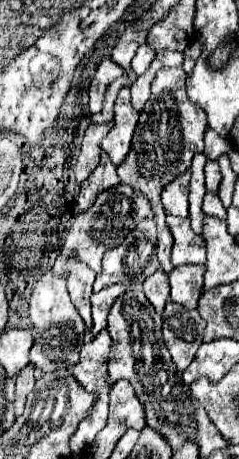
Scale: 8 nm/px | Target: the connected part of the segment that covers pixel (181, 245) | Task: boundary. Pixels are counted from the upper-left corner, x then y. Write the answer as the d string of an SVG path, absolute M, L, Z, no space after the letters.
M167 216L167 224L169 224L173 238L175 238L173 254L171 254L173 266L205 264L205 242L203 242L201 236L197 236L191 230L189 218Z

